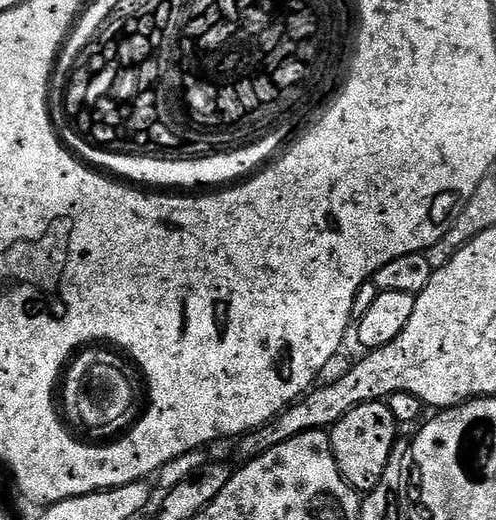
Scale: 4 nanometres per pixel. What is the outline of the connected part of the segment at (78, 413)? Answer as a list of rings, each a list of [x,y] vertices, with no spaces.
[[[83,339],[83,343],[75,343],[63,355],[63,363],[59,363],[49,400],[59,431],[71,443],[79,443],[79,447],[91,445],[91,451],[100,451],[101,445],[115,447],[115,443],[131,439],[135,427],[147,419],[147,411],[154,404],[151,379],[147,379],[143,363],[123,343],[115,343],[115,339]]]

